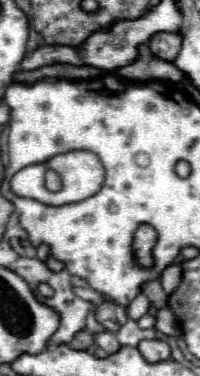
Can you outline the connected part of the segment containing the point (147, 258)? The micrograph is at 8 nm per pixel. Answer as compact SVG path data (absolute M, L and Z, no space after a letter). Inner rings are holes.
M145 224L139 226L139 230L135 234L133 248L135 248L135 254L137 254L137 258L139 258L139 262L143 266L151 266L153 264L151 246L155 244L155 238L157 238L157 234L155 234L155 230L151 226L145 226Z

